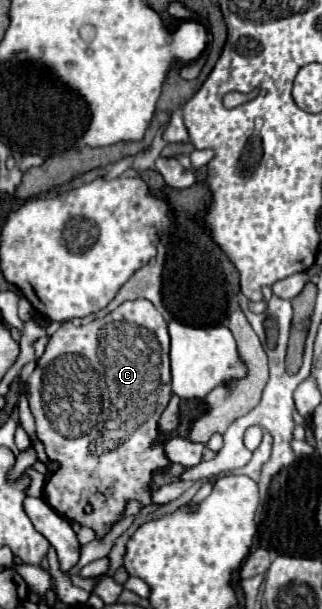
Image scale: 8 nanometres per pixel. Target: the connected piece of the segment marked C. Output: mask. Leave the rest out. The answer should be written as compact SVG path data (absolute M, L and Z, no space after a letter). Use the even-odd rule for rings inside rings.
M145 298L123 302L105 318L85 326L63 322L49 338L37 368L29 378L29 408L37 424L37 438L43 442L47 456L59 462L59 470L45 486L47 502L65 518L81 522L103 536L117 520L123 518L125 502L135 498L143 504L151 502L151 478L155 468L163 468L169 460L163 456L163 444L155 444L159 436L157 420L167 408L171 392L169 368L169 336L167 320ZM85 504L93 506L93 514L85 514Z

